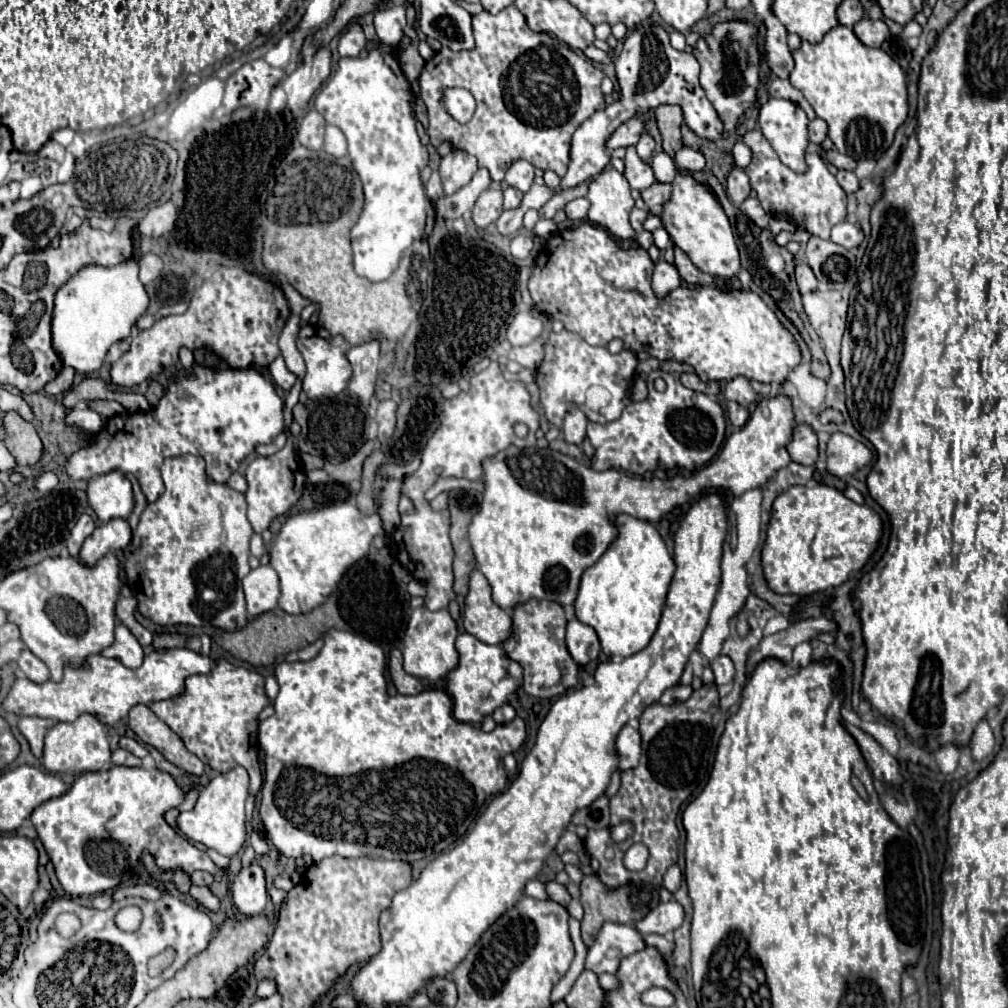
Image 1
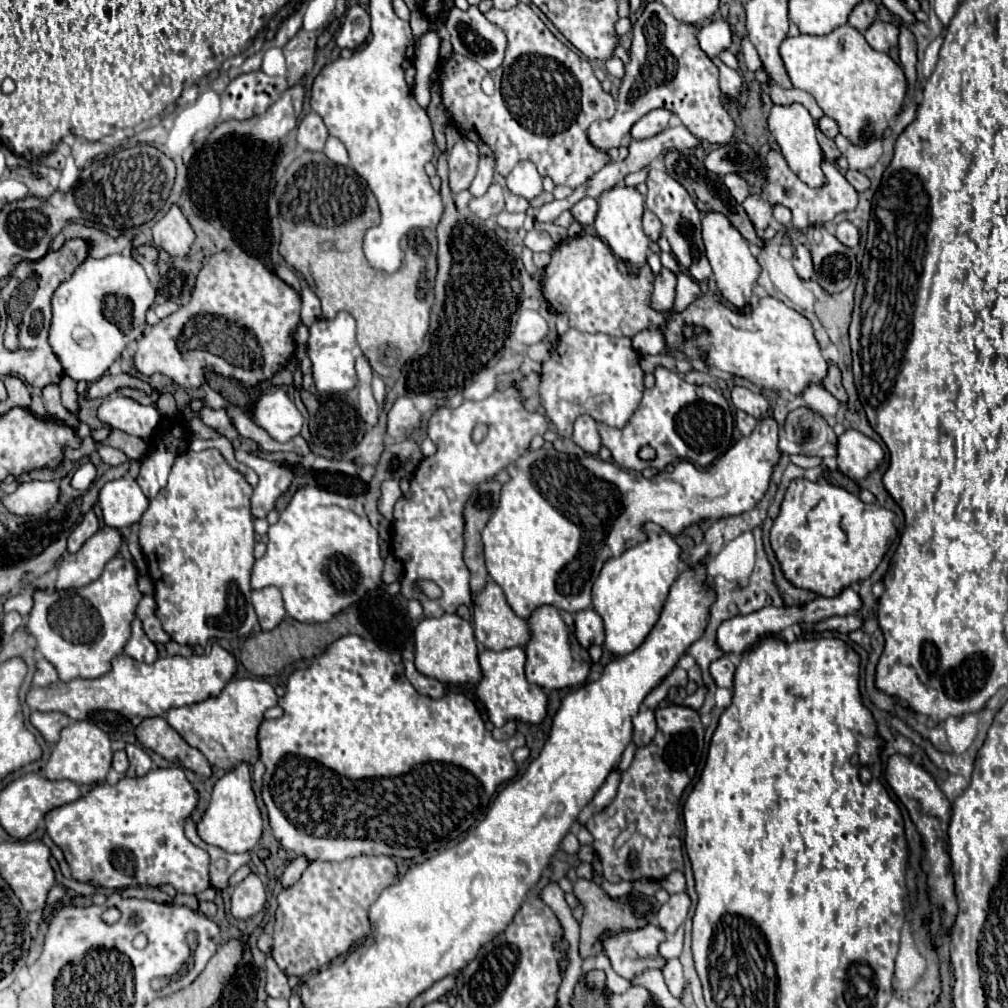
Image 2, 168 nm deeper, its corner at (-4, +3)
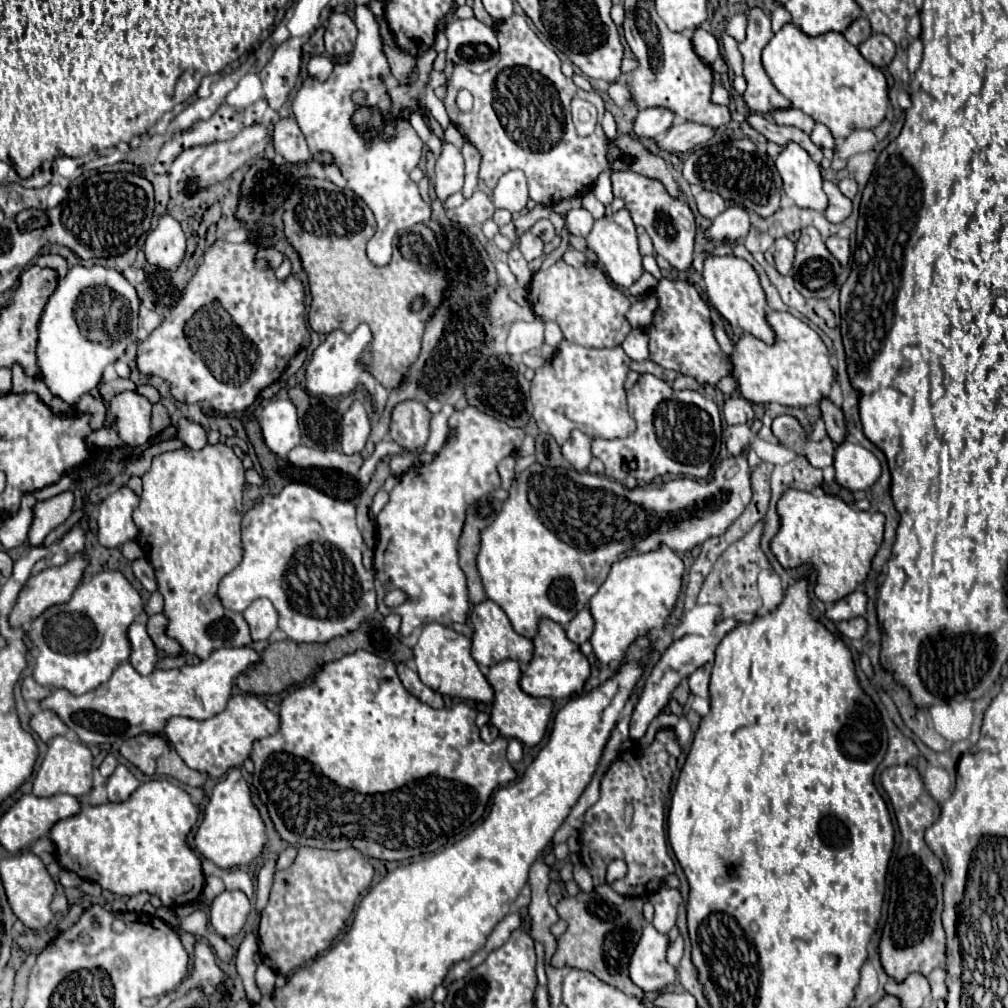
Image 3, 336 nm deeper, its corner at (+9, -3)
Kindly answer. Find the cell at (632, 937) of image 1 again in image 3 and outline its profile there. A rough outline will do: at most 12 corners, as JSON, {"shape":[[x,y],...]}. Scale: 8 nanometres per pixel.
{"shape":[[644,925],[630,979],[646,993],[676,983],[670,937]]}

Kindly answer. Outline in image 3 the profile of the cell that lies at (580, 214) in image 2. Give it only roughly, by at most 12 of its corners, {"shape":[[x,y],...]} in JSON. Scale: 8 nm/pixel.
{"shape":[[576,207],[568,213],[566,225],[572,235],[586,237],[594,217]]}

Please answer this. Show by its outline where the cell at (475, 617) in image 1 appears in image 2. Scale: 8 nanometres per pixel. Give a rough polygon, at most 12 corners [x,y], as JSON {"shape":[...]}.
{"shape":[[493,579],[473,601],[479,645],[523,647],[527,621],[513,613]]}

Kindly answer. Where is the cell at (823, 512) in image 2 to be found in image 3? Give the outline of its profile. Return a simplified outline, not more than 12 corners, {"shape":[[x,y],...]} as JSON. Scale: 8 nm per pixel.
{"shape":[[786,491],[772,553],[826,605],[868,577],[882,513]]}

